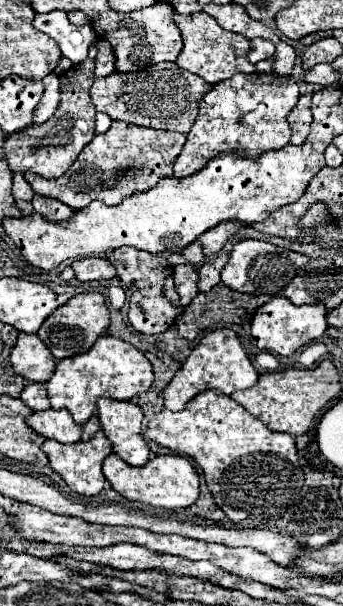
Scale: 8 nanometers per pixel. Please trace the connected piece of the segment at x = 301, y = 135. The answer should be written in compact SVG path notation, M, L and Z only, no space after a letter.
M312 93L300 95L298 105L288 113L288 123L290 123L290 129L292 129L292 139L290 139L292 145L302 145L304 139L308 137L308 129L310 129L310 123L312 123L310 99L312 99Z

